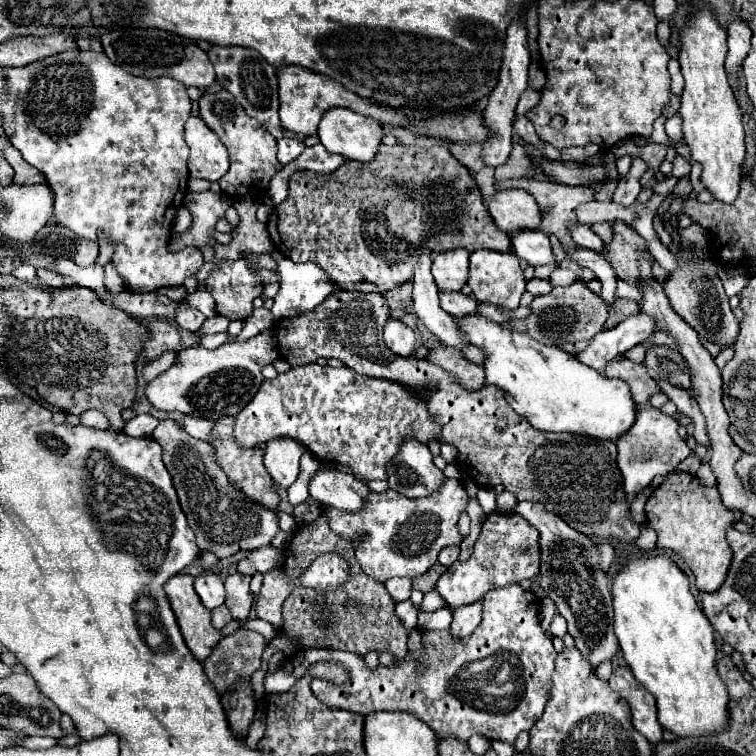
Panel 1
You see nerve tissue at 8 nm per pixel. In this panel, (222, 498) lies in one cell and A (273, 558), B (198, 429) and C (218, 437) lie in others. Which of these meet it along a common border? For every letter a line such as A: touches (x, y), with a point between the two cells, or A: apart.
A: touches (260, 547)
B: touches (189, 434)
C: touches (232, 485)

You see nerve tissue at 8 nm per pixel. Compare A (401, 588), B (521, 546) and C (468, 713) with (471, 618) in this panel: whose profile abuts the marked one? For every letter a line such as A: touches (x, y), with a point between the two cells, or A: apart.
A: apart
B: touches (468, 603)
C: touches (473, 630)

